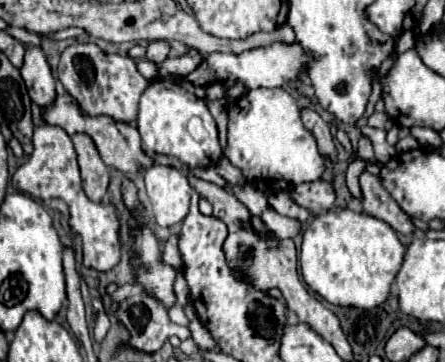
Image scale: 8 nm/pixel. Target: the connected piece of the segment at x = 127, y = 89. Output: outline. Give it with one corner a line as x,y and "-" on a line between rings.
97,44
69,46
61,54
59,80
65,86
65,90
79,102
85,114
91,114
91,116
109,114
111,118
131,126
137,120
139,96
149,86
149,80
139,74
131,58
119,56
119,54
105,54

